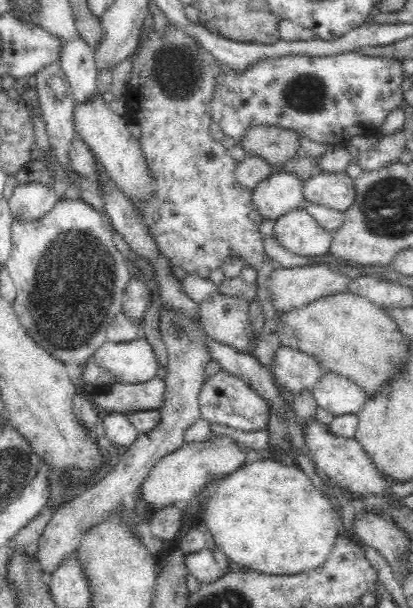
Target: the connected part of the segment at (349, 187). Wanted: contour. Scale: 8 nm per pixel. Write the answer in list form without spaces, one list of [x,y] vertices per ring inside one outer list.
[[[319,172],[303,183],[304,200],[345,213],[355,200],[353,179],[347,173]]]

